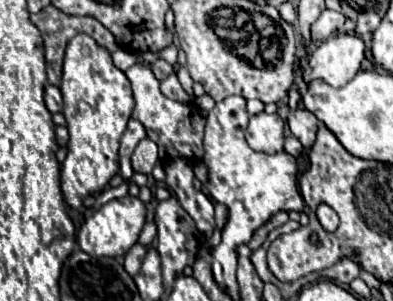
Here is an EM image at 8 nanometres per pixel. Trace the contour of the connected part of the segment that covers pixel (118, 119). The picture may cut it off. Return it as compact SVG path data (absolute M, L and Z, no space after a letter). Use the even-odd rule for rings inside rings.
M76 34L68 42L60 90L64 96L62 112L70 132L68 156L62 164L60 180L66 202L72 208L78 208L84 196L104 190L110 178L118 172L120 136L132 116L134 96L130 94L126 74L114 66L108 48L100 46L88 34Z

